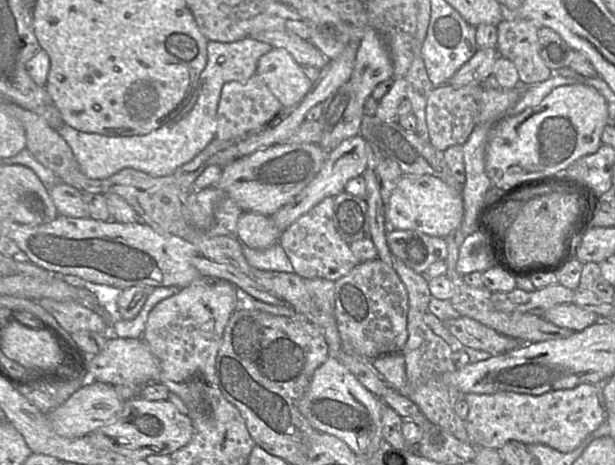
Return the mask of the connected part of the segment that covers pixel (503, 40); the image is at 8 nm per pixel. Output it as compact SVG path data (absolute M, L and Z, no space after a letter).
M504 18L497 30L497 52L515 65L521 85L538 84L553 75L539 53L537 26L526 20Z

